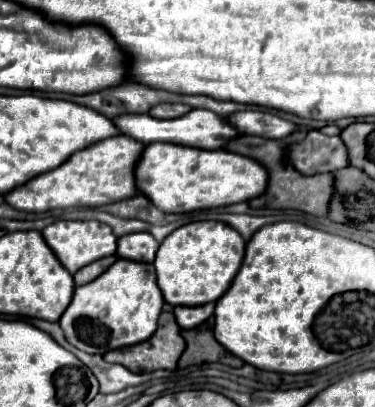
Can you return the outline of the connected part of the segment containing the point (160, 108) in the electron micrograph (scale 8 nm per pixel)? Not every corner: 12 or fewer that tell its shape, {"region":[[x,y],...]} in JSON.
{"region":[[158,104],[152,118],[178,118],[190,112],[186,104]]}

